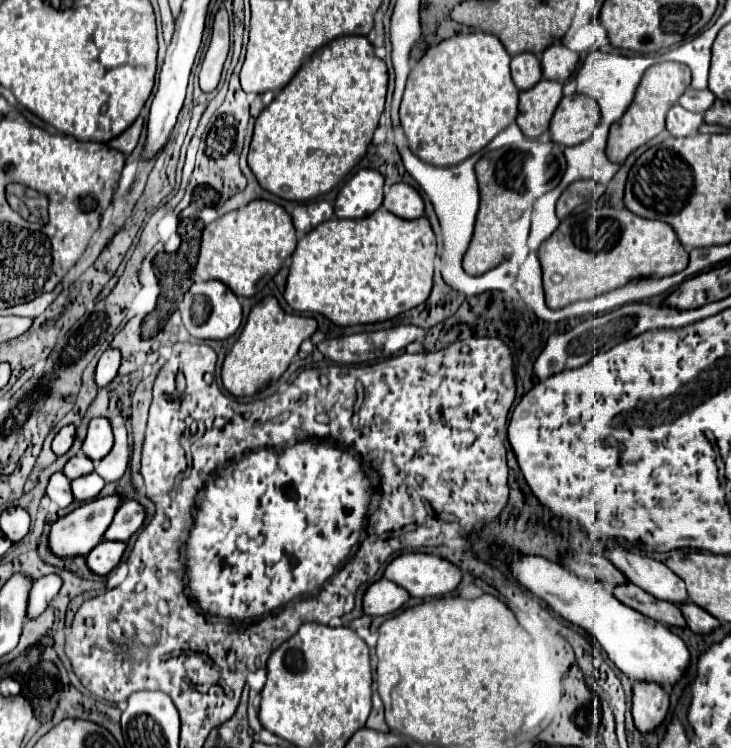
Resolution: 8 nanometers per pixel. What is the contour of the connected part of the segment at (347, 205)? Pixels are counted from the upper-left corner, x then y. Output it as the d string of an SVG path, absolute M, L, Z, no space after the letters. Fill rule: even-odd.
M375 169L357 171L339 191L335 215L341 219L359 219L377 211L383 203L383 175Z

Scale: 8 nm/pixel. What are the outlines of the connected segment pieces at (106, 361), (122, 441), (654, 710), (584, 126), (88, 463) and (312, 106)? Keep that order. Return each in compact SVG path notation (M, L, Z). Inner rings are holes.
M107 349L101 355L101 359L97 363L97 371L95 371L95 383L97 383L99 389L107 387L115 379L117 369L119 369L119 363L121 363L121 355L115 349Z
M119 425L113 429L113 433L115 433L115 445L113 445L111 453L105 459L101 459L101 463L95 469L107 483L119 481L123 477L123 473L129 467L129 455L131 455L125 427Z
M633 681L631 685L631 713L639 731L653 731L667 715L669 695L659 683Z
M579 93L563 97L549 125L551 141L565 147L579 145L591 137L599 121L601 113L595 99Z
M75 455L67 461L63 473L69 477L69 479L75 479L75 477L81 477L81 475L87 475L93 471L93 461L87 457L87 455Z
M359 35L337 37L335 41L327 43L319 51L315 51L309 57L309 61L297 71L297 75L289 81L289 85L275 95L275 99L261 111L261 115L255 121L255 133L253 133L253 141L251 141L251 149L249 149L249 167L251 167L253 175L257 177L259 185L263 189L267 189L269 193L273 193L281 199L287 199L287 201L307 201L307 199L313 199L317 195L323 195L323 193L331 191L359 163L359 159L365 155L365 151L367 151L367 147L373 139L373 133L377 129L383 107L385 107L385 93L387 93L387 65L385 65L385 61L381 61L373 53L373 45L367 41L367 37L359 37Z

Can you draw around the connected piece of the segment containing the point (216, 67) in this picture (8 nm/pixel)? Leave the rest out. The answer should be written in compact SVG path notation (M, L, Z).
M219 9L217 15L215 15L215 21L213 21L211 43L209 43L209 49L203 57L201 73L199 73L199 85L205 93L217 89L219 79L221 79L221 71L223 71L223 63L227 59L230 46L230 27L227 11Z

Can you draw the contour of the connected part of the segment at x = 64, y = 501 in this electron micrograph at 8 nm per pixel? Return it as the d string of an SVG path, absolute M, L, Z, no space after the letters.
M55 473L49 479L47 485L47 495L51 501L55 501L61 509L69 507L73 503L73 491L71 491L71 481L63 473Z

